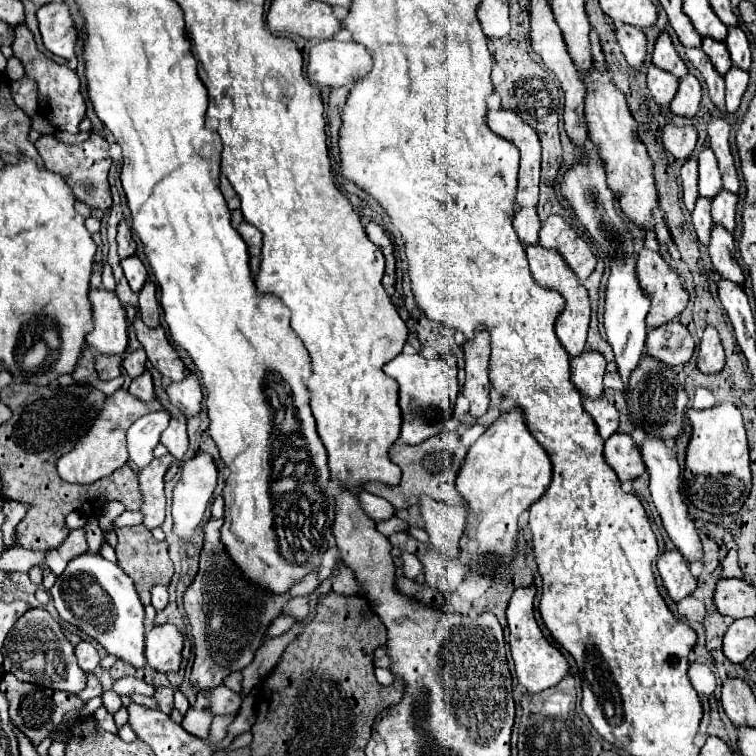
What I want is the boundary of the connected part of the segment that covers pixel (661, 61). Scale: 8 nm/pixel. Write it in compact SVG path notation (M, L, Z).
M667 31L659 33L657 41L655 41L655 49L653 49L653 63L669 73L673 73L675 77L683 77L687 73L687 67L683 63L683 59L677 55L671 37Z

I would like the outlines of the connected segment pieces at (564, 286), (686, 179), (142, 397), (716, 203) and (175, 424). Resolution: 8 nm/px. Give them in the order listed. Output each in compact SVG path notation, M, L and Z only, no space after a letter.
M527 245L525 251L529 257L529 267L531 267L535 281L549 289L559 291L565 299L565 309L559 313L559 317L555 321L555 333L557 333L561 345L565 347L565 351L571 357L581 355L585 351L585 339L587 339L589 317L591 317L591 303L589 303L587 289L579 283L577 277L573 277L573 271L569 269L569 265L565 265L565 261L561 261L561 255L553 253L553 249L541 249L541 245Z
M691 157L685 161L685 165L681 167L681 185L683 185L683 199L687 209L693 209L695 199L699 197L697 193L697 159Z
M145 371L143 375L139 375L137 379L131 381L129 385L129 393L133 397L137 397L139 401L153 401L155 393L153 393L153 383L151 383L151 375Z
M721 189L717 197L711 201L711 215L715 223L721 223L725 229L733 231L735 227L735 205L737 205L737 195Z
M177 417L177 419L171 419L169 427L161 433L161 443L169 449L169 453L175 457L175 459L181 459L187 451L187 431L185 431L185 419L183 417Z

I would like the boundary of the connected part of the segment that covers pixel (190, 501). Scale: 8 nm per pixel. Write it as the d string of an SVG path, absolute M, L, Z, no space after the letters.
M199 453L195 455L193 459L189 459L185 465L183 465L183 473L177 481L177 487L173 489L173 533L183 539L183 541L191 541L191 537L195 535L195 529L199 527L199 523L203 521L203 515L205 515L205 509L211 501L211 495L215 491L215 485L217 485L217 469L213 465L213 459L205 453Z

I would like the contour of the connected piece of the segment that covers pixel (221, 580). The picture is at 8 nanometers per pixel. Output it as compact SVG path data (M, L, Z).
M209 519L205 523L205 543L199 573L185 591L185 613L191 623L195 645L191 683L197 685L199 693L207 693L207 689L221 685L229 673L247 667L253 661L255 651L263 645L271 621L281 615L287 601L319 587L315 573L305 575L287 593L271 593L265 587L253 585L253 581L245 579L245 575L241 577L241 571L237 571L237 565L221 543L221 527L223 519Z

